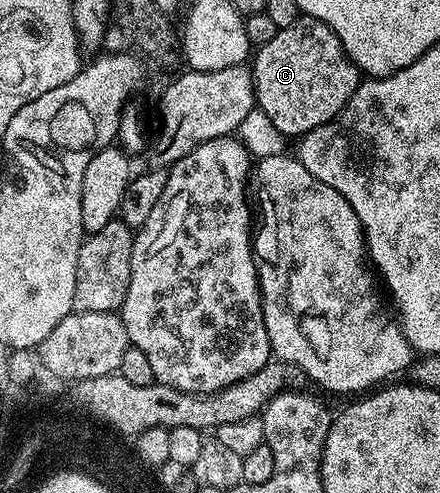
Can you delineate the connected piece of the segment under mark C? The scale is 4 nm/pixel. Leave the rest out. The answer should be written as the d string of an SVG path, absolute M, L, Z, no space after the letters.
M300 17L299 21L289 24L289 28L279 30L269 44L254 51L249 69L255 77L255 105L273 120L273 128L288 139L295 140L308 134L313 128L321 128L329 120L336 118L345 104L359 87L361 71L351 62L339 37L331 31L320 18Z

